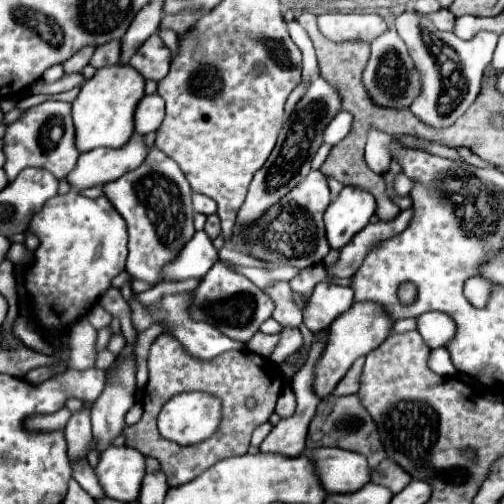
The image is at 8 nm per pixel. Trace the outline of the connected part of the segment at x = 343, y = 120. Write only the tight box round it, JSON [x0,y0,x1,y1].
[324,112,352,146]

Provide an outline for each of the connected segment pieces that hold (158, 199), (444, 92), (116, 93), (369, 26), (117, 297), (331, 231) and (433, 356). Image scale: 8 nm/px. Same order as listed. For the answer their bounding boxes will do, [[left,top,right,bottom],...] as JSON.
[[102,146,194,286],[394,8,498,128],[72,66,144,152],[318,12,388,42],[98,288,136,348],[326,188,374,250],[428,348,456,376]]

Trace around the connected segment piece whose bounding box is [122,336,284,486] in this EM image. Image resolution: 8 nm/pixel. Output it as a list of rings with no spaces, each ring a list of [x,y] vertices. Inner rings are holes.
[[[158,336],[150,346],[148,356],[148,384],[142,396],[144,414],[140,422],[126,426],[122,430],[122,436],[126,438],[126,446],[136,448],[138,452],[152,456],[162,464],[162,468],[168,472],[170,486],[180,486],[200,476],[204,470],[208,470],[222,458],[246,454],[254,428],[268,422],[268,418],[274,414],[274,406],[282,390],[284,382],[278,366],[264,360],[262,356],[256,356],[254,352],[232,350],[226,352],[224,356],[216,356],[216,360],[212,362],[200,364],[198,360],[188,360],[180,344],[176,344],[172,336]],[[182,392],[206,392],[222,400],[222,422],[218,432],[214,432],[208,440],[192,446],[180,446],[172,440],[164,440],[156,428],[156,416],[160,408],[172,396]],[[248,396],[254,396],[256,400],[254,408],[246,406]]]

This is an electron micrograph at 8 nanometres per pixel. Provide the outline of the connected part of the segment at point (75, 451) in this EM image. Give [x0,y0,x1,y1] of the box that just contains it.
[66,402,92,460]

